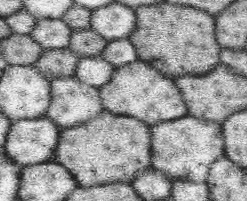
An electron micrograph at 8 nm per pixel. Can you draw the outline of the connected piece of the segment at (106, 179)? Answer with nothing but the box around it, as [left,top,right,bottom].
[53,111,151,185]

